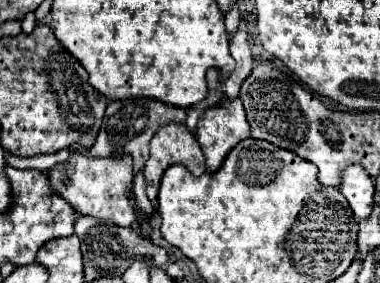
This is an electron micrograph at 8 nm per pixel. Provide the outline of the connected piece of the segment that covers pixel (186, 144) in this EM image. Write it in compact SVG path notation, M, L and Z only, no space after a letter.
M170 124L162 128L150 142L150 158L144 166L144 176L148 182L146 194L152 202L154 212L158 212L158 188L162 174L168 166L174 164L184 164L194 176L206 172L200 146L196 138L188 130L184 130L182 124Z

